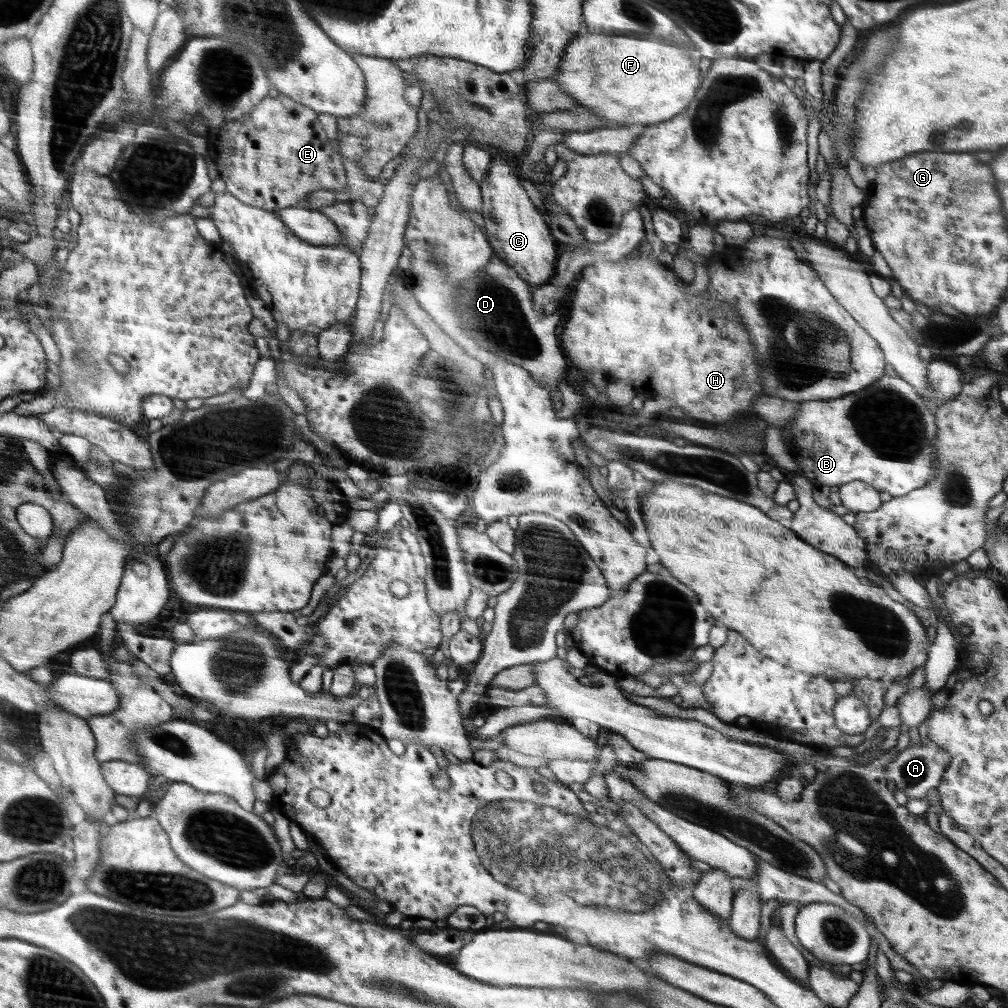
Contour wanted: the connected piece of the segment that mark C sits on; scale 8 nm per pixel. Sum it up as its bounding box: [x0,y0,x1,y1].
[479,156,556,291]

